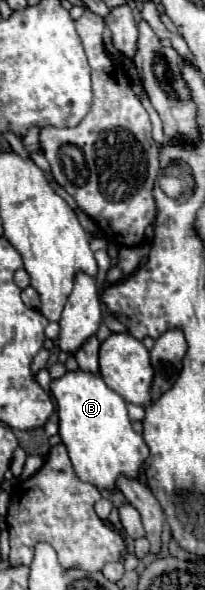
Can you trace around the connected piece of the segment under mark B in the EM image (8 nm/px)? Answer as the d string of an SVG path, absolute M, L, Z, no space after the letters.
M86 371L66 373L64 377L54 379L50 389L58 401L60 437L68 449L76 475L82 481L108 491L116 491L118 477L136 479L148 457L148 447L142 435L132 429L126 401L108 389L102 377Z

